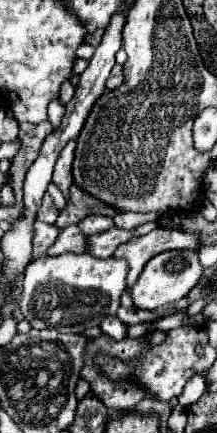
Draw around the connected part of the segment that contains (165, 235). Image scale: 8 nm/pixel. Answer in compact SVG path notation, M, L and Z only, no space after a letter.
M155 228L153 232L133 238L121 248L117 248L115 258L125 258L129 262L129 286L137 282L141 276L145 264L167 250L179 250L179 248L201 248L201 234L199 232L183 232L179 228Z

